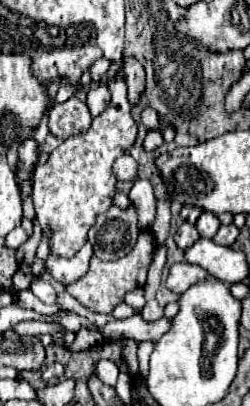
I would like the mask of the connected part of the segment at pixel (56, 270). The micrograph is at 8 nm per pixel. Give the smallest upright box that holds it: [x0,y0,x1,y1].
[47,241,93,285]

